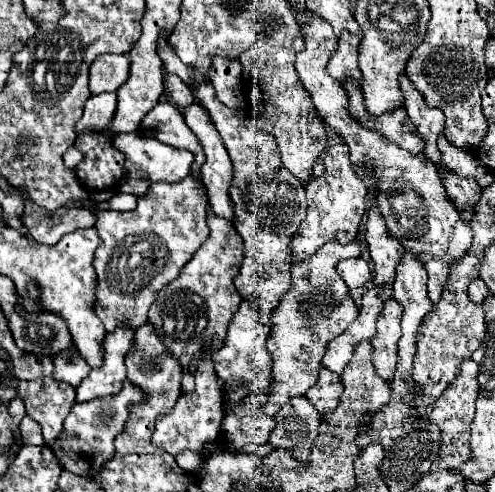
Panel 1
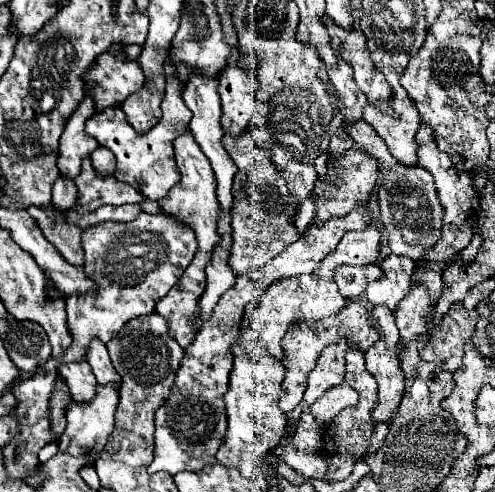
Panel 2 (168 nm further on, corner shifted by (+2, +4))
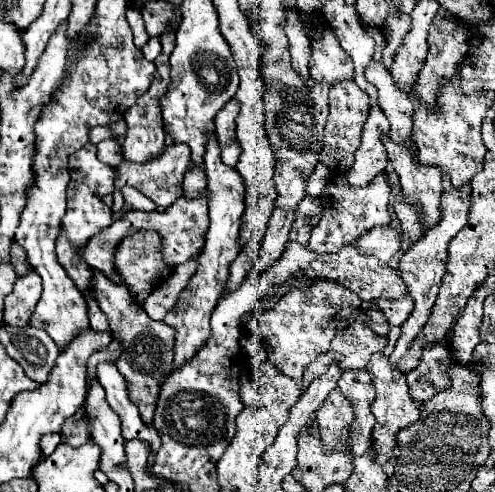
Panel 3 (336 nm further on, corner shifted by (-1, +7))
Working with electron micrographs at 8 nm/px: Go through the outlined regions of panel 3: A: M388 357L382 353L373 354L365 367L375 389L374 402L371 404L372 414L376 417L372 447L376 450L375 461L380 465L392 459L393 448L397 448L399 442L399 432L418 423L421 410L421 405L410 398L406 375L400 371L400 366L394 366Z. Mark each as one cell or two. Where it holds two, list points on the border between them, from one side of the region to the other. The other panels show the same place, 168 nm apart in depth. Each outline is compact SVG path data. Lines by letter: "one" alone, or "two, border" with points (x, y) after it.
A: one

